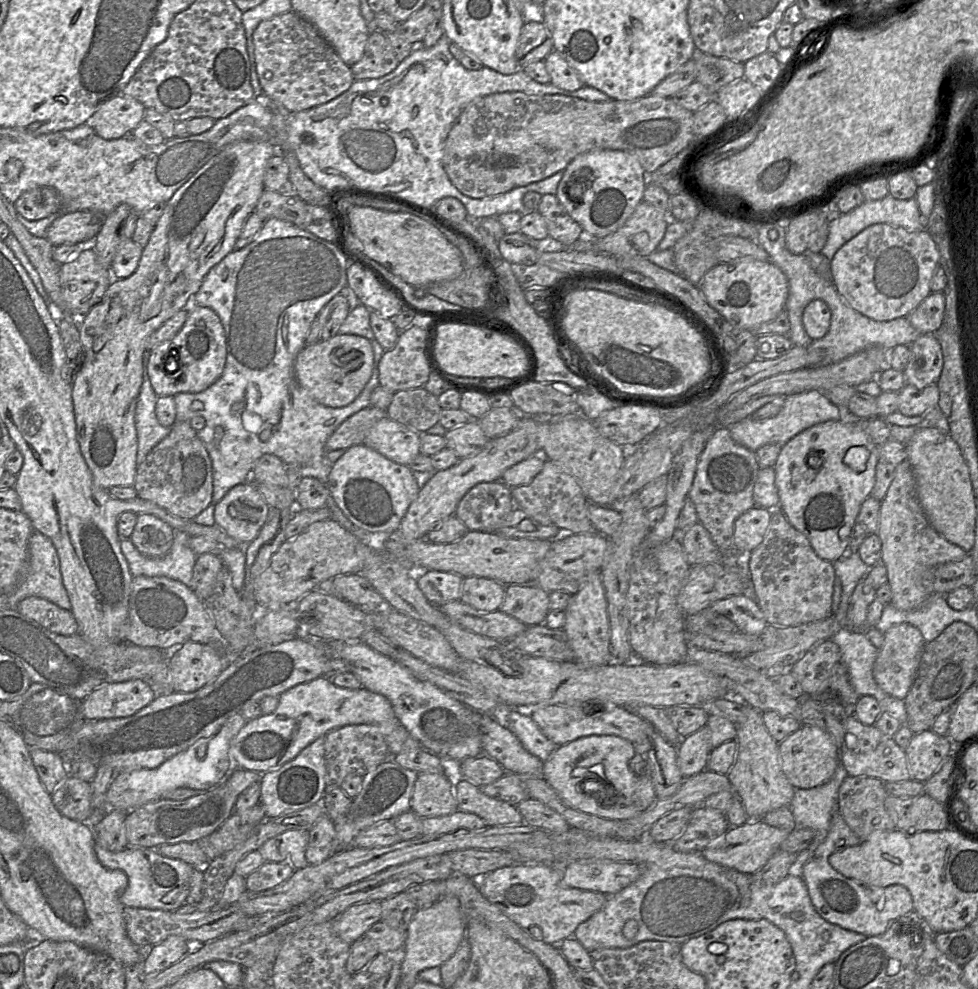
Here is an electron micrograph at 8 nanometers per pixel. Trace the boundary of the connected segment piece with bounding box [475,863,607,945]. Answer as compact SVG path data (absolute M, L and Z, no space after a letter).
M515 864L497 868L475 881L480 893L495 904L510 919L526 930L532 937L553 945L573 935L576 927L605 904L607 895L601 892L570 888L563 884L561 870L549 864Z

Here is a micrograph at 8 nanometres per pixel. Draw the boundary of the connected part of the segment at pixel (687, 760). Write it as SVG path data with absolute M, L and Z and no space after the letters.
M706 725L682 738L677 747L677 763L682 776L690 777L706 769L711 750L711 733Z

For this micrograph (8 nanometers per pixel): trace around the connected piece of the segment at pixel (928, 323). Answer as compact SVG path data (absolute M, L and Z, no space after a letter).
M943 292L930 293L908 316L920 334L934 334L940 327L945 310Z

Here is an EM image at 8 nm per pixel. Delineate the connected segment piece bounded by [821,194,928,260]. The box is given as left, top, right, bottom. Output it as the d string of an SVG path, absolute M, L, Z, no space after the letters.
M890 194L876 201L864 201L861 205L854 208L848 213L831 212L831 221L829 223L829 234L821 250L829 260L832 260L835 253L849 240L859 234L867 227L885 223L893 227L903 228L908 232L922 231L926 229L928 218L921 215L915 197L909 200L899 200L892 197Z

